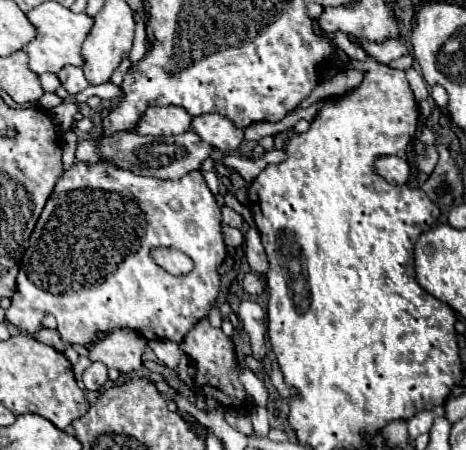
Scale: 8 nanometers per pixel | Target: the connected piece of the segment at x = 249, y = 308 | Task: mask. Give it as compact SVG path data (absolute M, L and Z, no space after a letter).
M248 300L248 302L242 302L240 304L238 316L242 320L244 332L250 336L252 356L256 360L262 360L264 354L266 354L266 348L264 348L264 332L266 332L264 320L266 320L266 312L256 302L250 302Z

